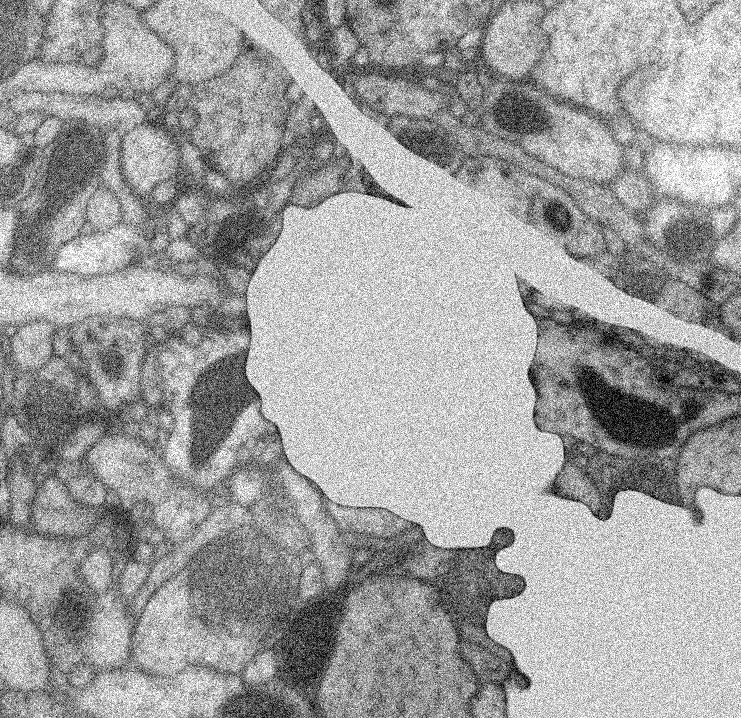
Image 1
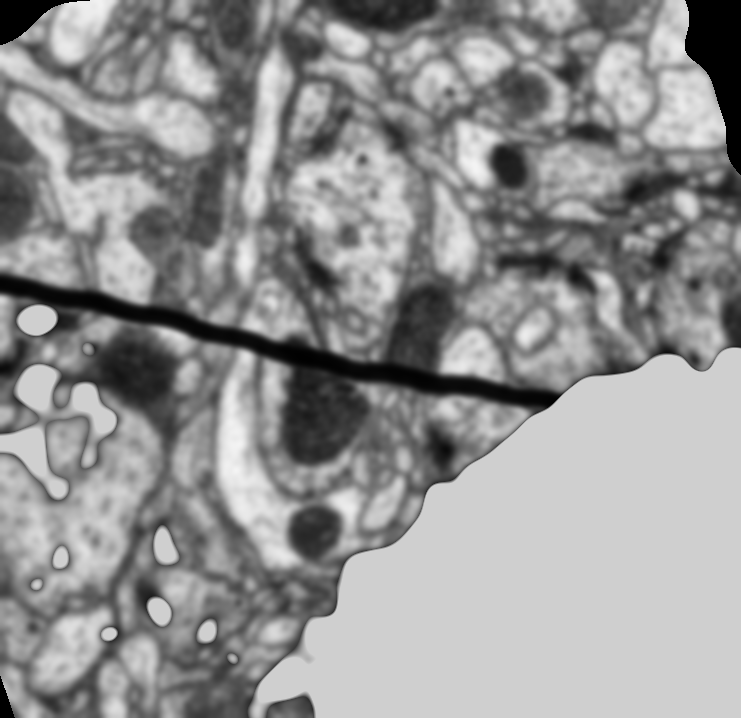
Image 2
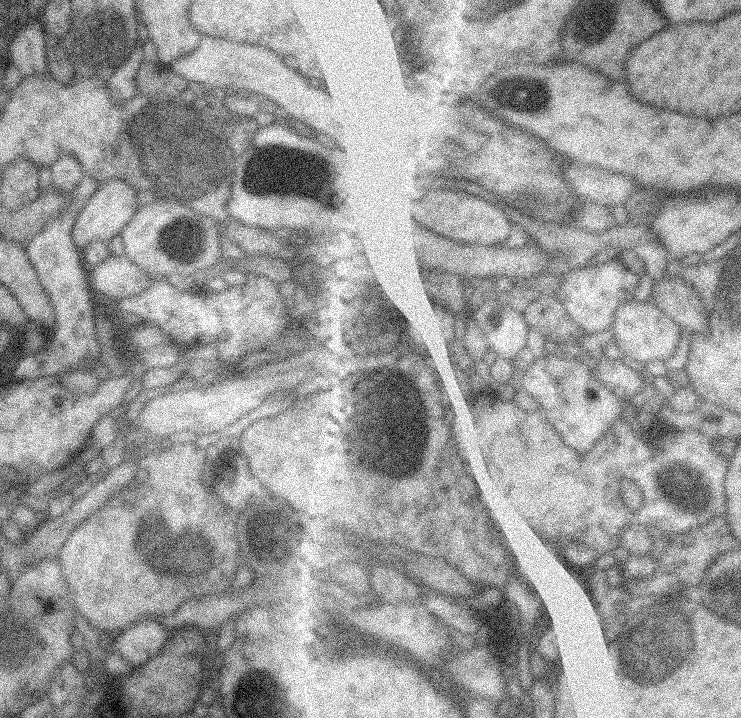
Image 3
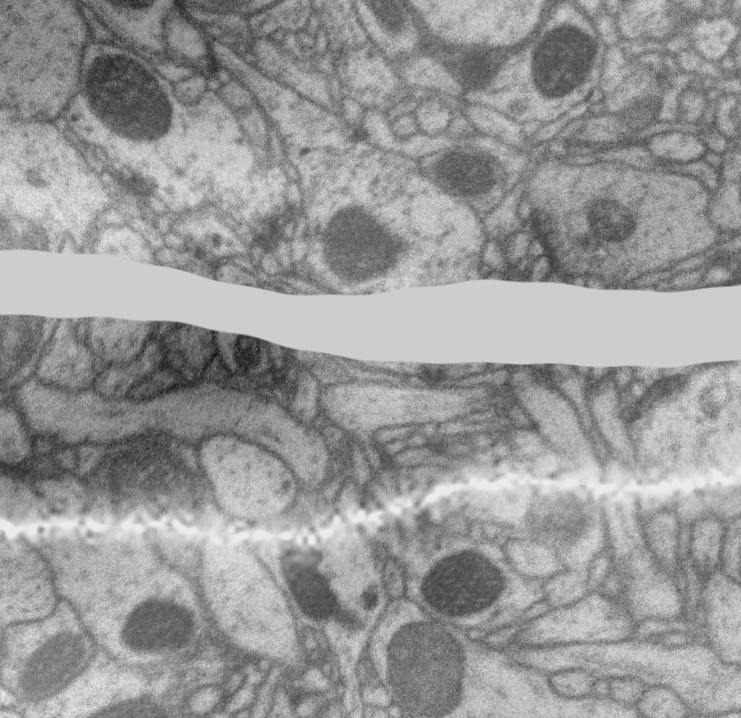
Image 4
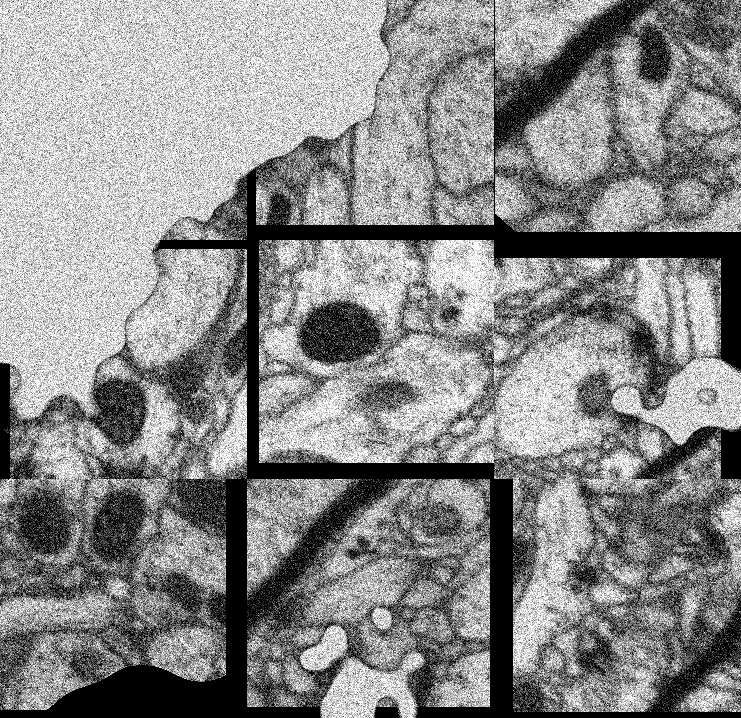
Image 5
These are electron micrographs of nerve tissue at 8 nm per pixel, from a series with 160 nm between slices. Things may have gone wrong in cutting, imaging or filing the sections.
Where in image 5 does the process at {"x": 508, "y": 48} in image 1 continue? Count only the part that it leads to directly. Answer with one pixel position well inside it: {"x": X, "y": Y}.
{"x": 213, "y": 487}

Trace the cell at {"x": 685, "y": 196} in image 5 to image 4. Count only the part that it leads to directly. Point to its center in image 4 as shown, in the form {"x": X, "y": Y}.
{"x": 661, "y": 706}

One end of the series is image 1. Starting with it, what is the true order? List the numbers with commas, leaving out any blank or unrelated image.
1, 2, 3, 4, 5

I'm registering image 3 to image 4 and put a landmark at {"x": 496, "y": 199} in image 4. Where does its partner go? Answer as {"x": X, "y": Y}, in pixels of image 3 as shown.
{"x": 257, "y": 518}

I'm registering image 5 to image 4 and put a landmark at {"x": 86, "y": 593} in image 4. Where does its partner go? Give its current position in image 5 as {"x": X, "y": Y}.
{"x": 412, "y": 181}

